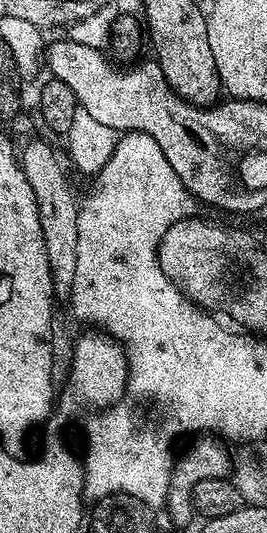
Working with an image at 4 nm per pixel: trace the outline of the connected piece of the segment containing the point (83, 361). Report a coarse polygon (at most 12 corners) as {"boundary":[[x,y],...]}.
{"boundary":[[87,330],[57,412],[106,410],[127,390],[123,345]]}

